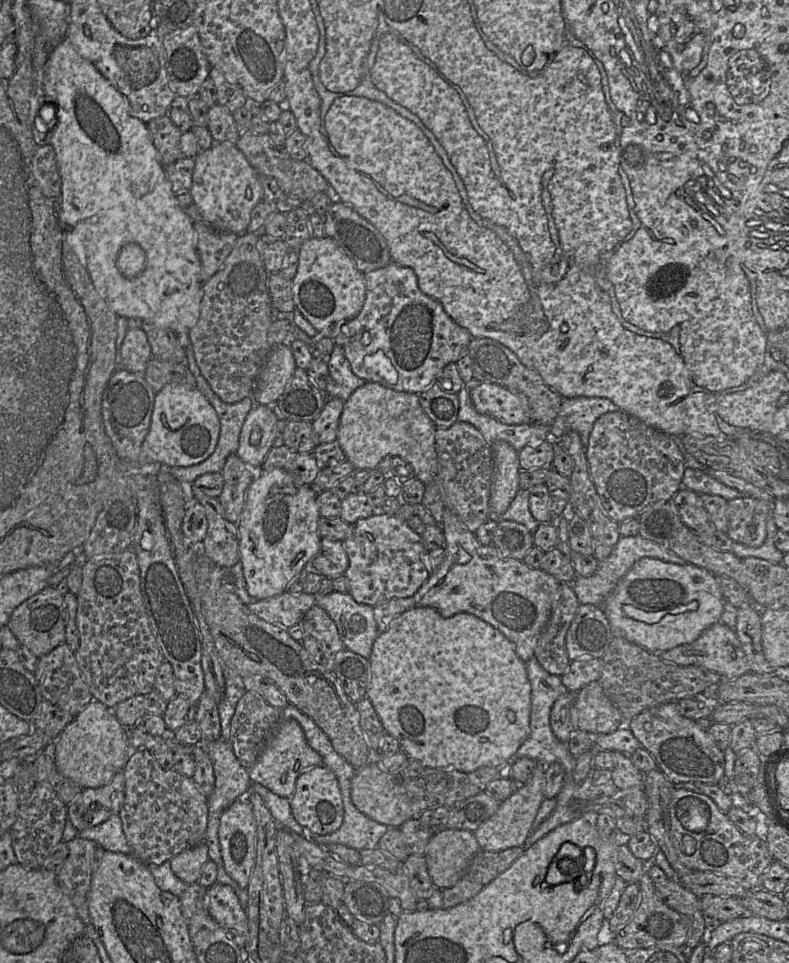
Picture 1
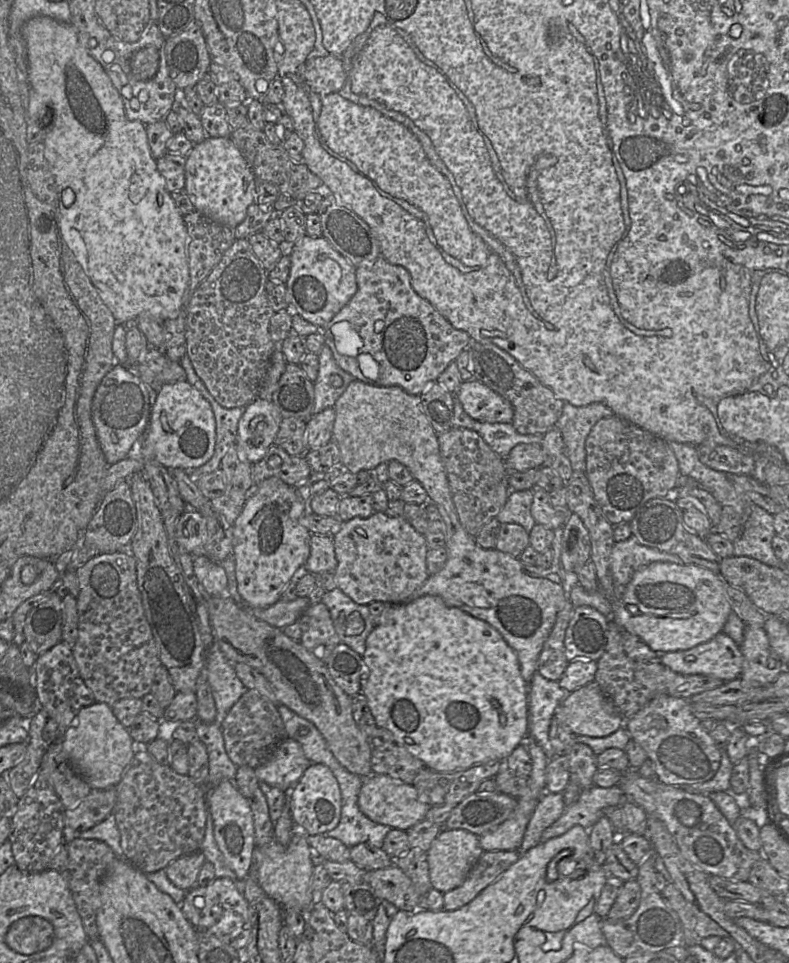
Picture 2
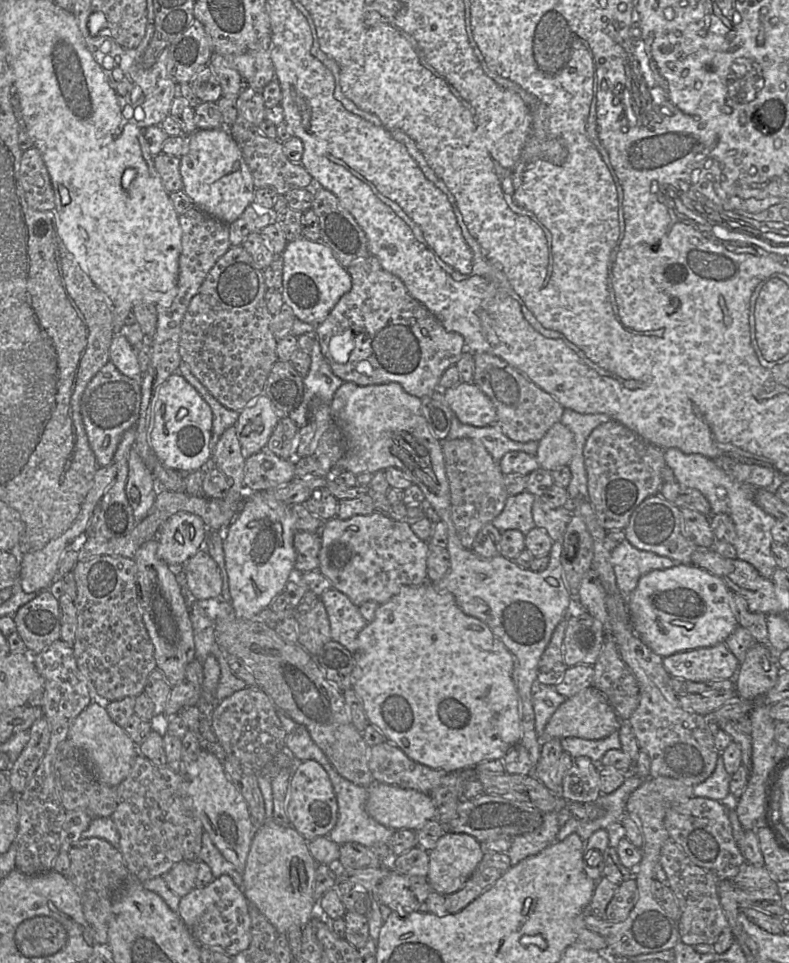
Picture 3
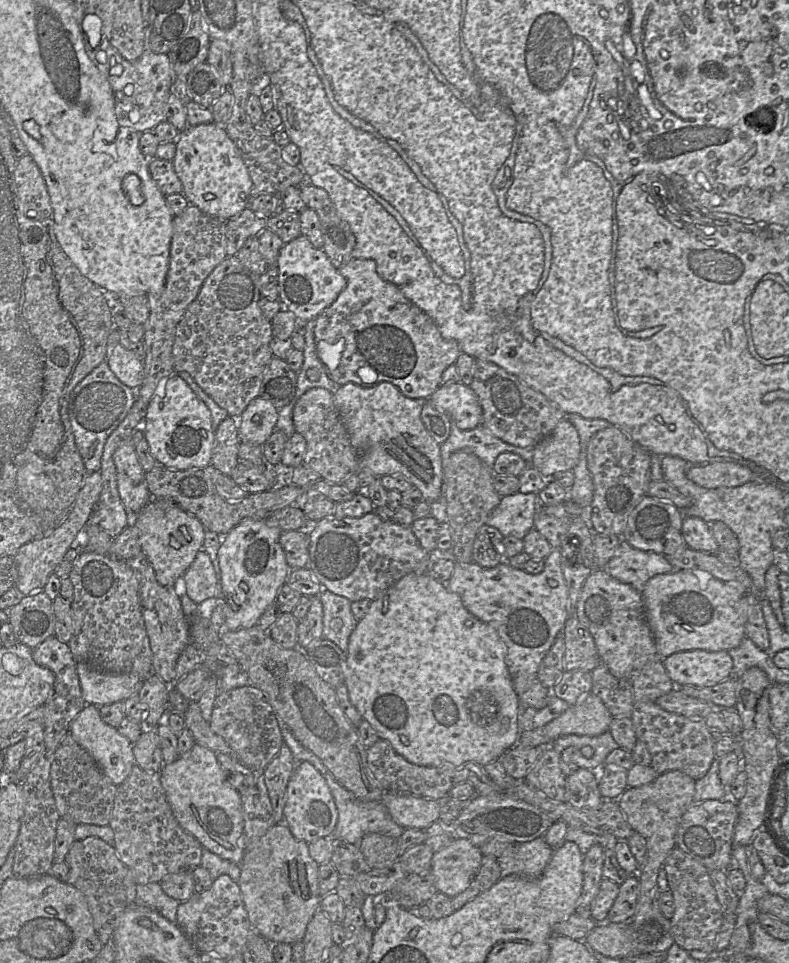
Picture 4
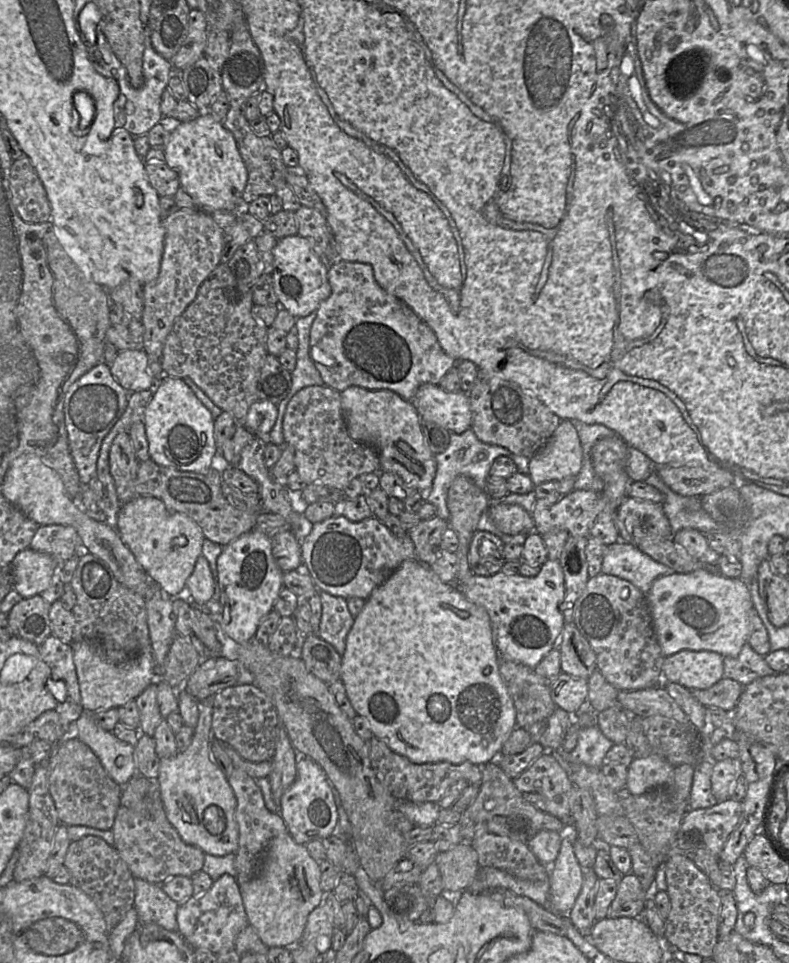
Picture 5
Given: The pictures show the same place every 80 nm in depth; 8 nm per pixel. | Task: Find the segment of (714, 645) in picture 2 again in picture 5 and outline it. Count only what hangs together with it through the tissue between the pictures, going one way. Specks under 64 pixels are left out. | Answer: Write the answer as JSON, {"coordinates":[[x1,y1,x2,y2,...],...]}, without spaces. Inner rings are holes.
{"coordinates":[[682,650,663,663,663,682,677,683,688,690,706,690,723,678,724,657,712,651]]}

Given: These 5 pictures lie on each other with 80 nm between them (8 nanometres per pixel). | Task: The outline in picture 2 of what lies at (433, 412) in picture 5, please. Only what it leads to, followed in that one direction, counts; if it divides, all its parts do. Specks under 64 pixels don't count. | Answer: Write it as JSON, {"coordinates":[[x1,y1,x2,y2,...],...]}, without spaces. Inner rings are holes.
{"coordinates":[[478,380,462,381,454,396,474,420,511,423,514,410,509,401]]}

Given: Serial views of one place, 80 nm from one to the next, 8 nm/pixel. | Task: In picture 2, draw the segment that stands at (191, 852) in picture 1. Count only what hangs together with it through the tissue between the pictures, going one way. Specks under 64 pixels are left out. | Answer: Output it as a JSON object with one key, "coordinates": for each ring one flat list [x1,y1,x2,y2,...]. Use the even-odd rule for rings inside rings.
{"coordinates":[[199,850,175,859,168,864,165,871,175,886,188,891,196,885,198,874,205,861,204,854]]}

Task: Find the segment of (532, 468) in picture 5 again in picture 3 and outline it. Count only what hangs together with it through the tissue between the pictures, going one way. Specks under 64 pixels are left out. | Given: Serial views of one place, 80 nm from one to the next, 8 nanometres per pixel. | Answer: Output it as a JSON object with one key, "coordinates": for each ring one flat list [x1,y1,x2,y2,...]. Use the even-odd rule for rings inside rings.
{"coordinates":[[561,422,555,423,539,440,535,454,539,467,550,472,569,466,575,453,574,435]]}

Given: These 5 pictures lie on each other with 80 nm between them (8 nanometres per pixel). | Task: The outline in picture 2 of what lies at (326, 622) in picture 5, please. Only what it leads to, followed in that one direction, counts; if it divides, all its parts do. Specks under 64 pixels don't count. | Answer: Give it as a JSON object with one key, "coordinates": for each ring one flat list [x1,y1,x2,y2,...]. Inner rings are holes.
{"coordinates":[[339,588,325,592,321,602,330,612,340,641,363,656,366,639,375,627,368,606,356,604]]}

